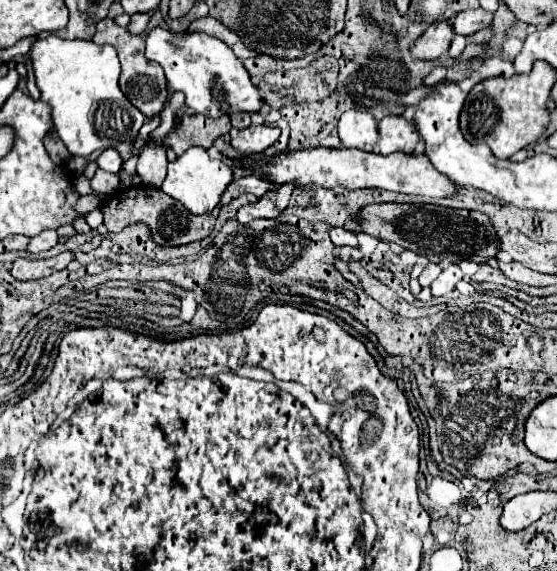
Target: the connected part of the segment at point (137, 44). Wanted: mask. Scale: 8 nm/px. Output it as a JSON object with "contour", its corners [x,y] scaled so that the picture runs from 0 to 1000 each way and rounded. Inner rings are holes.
{"contour":[[[181,33],[174,40],[174,54],[163,65],[167,75],[196,75],[210,86],[214,96],[214,110],[217,110],[217,135],[214,135],[214,152],[221,159],[221,166],[260,201],[260,205],[275,205],[282,198],[289,198],[289,191],[296,187],[296,173],[300,173],[300,142],[293,131],[293,121],[285,117],[285,110],[271,110],[260,103],[260,65],[253,61],[235,61],[228,54],[228,47],[214,47],[203,33]]]}

